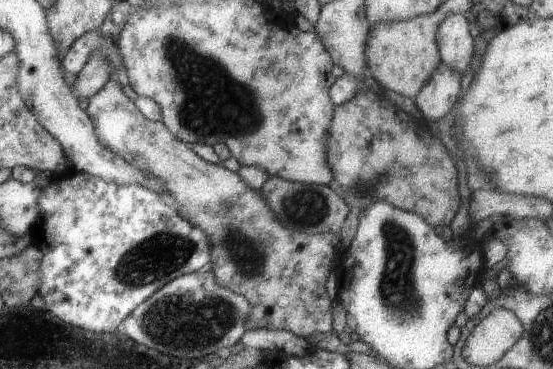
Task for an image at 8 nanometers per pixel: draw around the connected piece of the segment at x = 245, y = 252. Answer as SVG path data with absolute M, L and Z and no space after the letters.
M110 77L109 81L104 87L102 87L100 91L98 91L97 94L88 99L88 107L86 107L85 113L92 121L94 132L102 145L108 148L113 155L118 155L122 160L125 160L126 163L132 164L138 169L139 172L146 171L148 175L153 176L154 179L158 179L158 181L162 183L162 187L164 187L164 192L167 194L167 198L170 200L171 204L173 204L182 218L190 223L190 225L194 225L194 227L198 227L198 229L202 229L202 231L204 231L204 235L206 235L206 237L208 237L208 241L210 241L210 247L208 247L208 249L210 249L210 261L208 261L208 263L210 262L210 271L226 265L228 261L234 262L234 273L230 271L230 273L212 273L212 275L213 279L216 280L221 287L224 287L224 289L228 289L230 293L240 295L249 301L250 312L247 322L247 328L249 330L286 330L290 331L290 333L294 333L294 335L298 335L298 337L303 338L310 335L310 333L332 333L332 331L330 331L330 329L332 329L332 317L330 317L330 299L328 298L326 292L326 279L328 279L330 261L332 261L332 257L334 257L334 245L338 243L338 235L340 235L338 231L336 231L336 233L321 232L314 234L302 234L298 233L298 231L292 231L292 229L284 229L284 227L282 227L282 225L276 221L276 217L270 213L270 209L268 209L268 205L266 205L266 201L264 201L264 197L259 191L250 188L249 185L246 184L240 176L238 176L237 172L233 173L224 167L220 167L217 164L207 163L204 159L201 159L201 157L193 151L190 145L178 140L177 137L174 136L173 133L170 132L169 129L165 127L165 124L161 123L160 120L149 121L148 119L145 119L145 117L141 115L141 112L138 111L136 105L130 101L128 97L124 96L124 93L121 91L121 85L112 77Z

